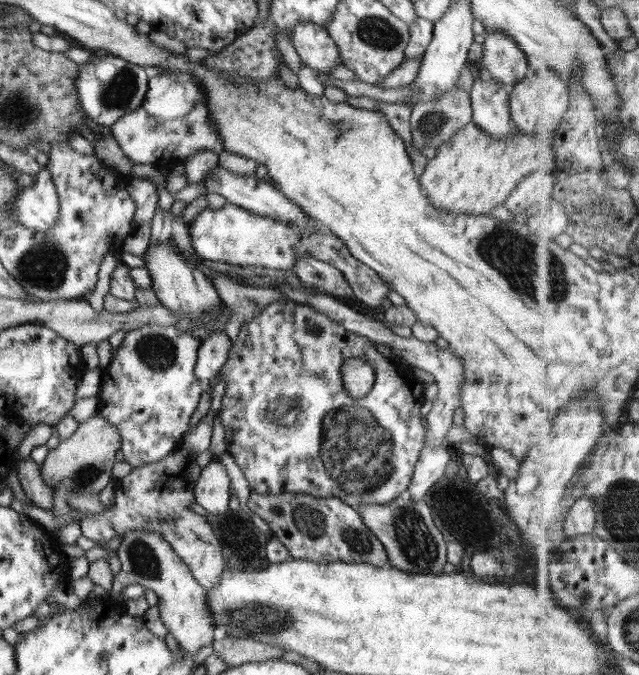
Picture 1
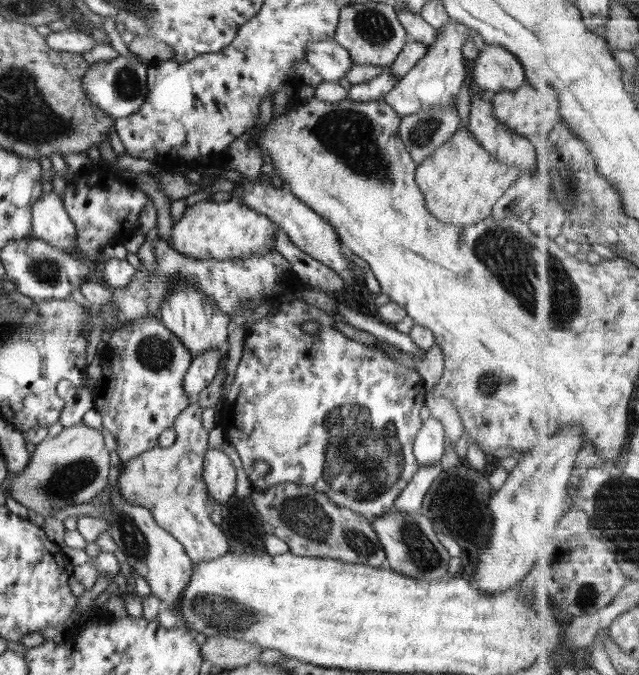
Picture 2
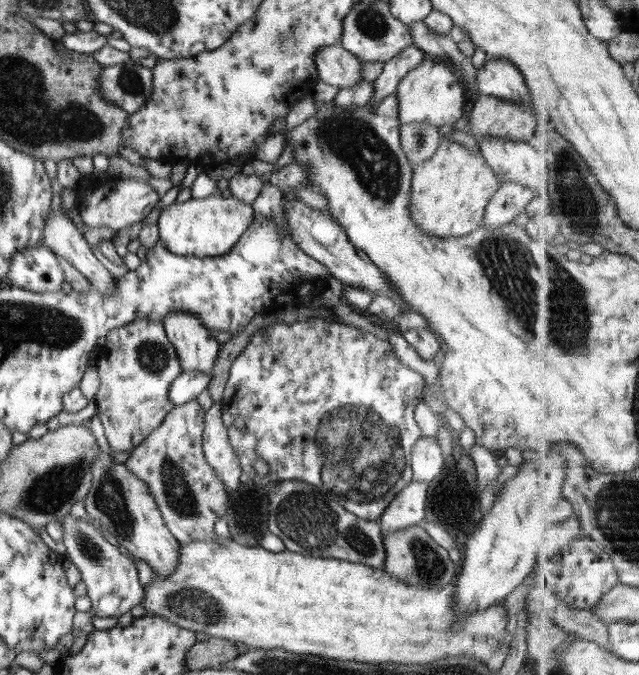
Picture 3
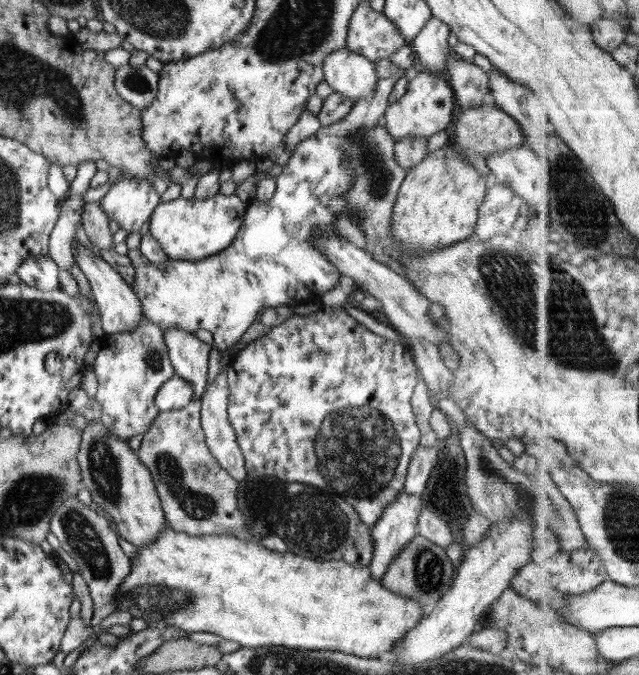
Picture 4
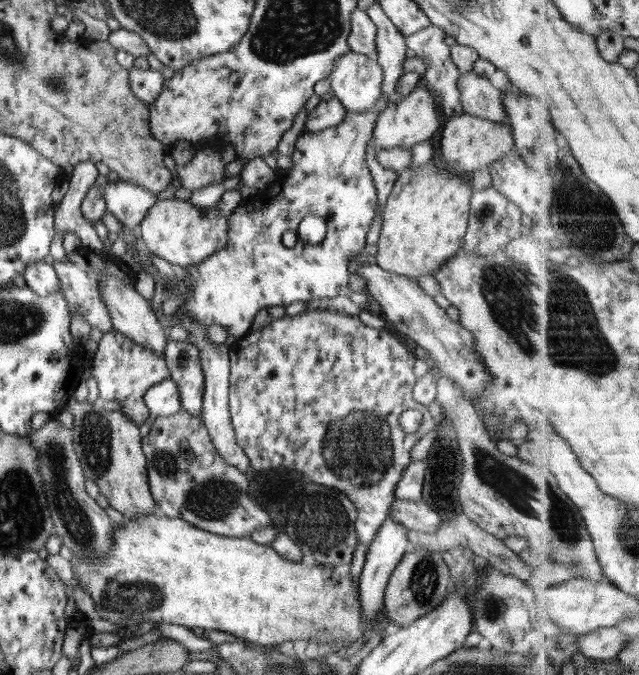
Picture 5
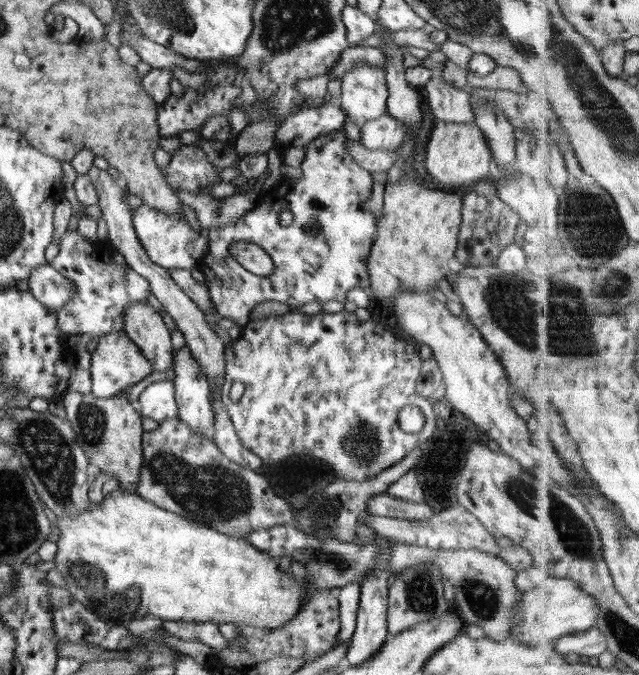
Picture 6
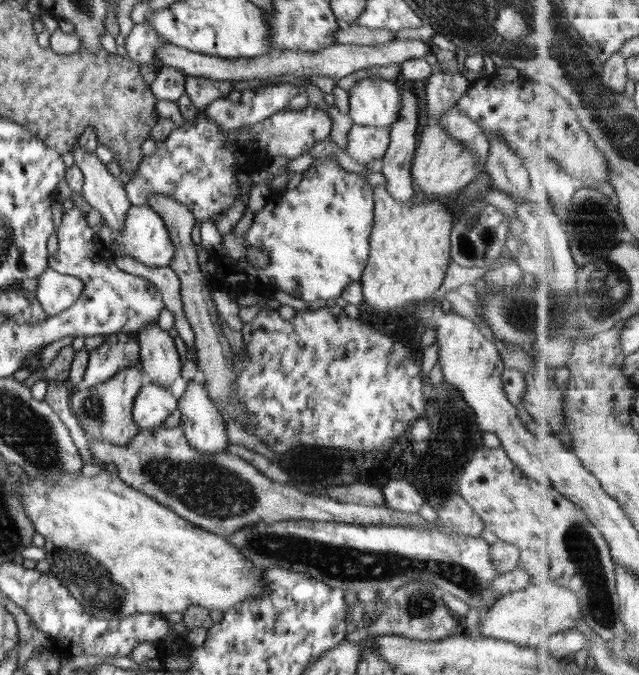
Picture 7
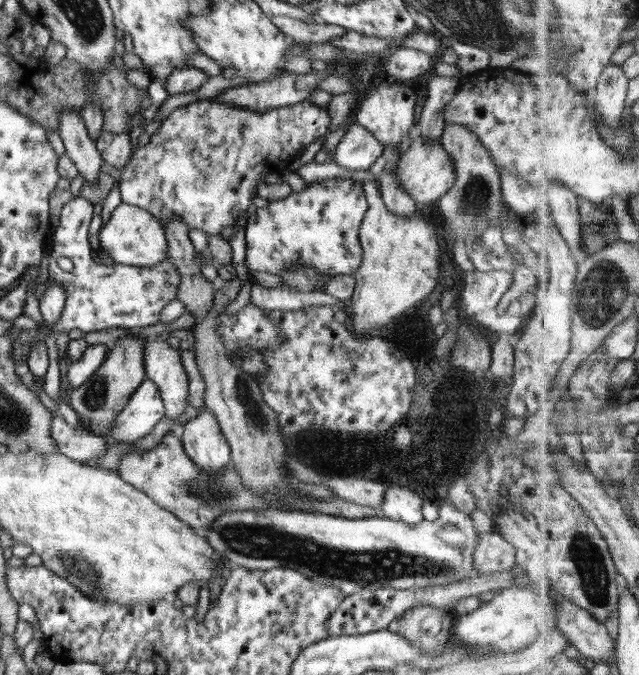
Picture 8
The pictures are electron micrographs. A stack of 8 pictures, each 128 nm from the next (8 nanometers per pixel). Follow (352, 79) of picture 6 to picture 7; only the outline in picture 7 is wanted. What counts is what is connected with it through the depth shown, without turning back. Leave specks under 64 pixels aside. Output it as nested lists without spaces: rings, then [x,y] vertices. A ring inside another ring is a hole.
[[[375,75],[360,79],[348,91],[353,124],[391,128],[403,107],[403,90]]]

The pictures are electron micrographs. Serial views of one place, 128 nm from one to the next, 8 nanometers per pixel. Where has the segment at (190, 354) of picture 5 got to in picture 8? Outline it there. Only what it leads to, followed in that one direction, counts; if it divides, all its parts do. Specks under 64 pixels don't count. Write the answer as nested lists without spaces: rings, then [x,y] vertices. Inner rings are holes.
[[[206,406],[178,431],[186,454],[209,476],[231,463],[231,452],[214,413]]]

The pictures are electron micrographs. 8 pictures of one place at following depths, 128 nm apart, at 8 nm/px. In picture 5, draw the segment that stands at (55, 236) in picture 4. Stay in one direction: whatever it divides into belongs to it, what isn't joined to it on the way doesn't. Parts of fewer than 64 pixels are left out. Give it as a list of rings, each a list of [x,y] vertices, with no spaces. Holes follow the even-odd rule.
[[[86,161],[74,165],[70,172],[72,174],[70,188],[62,198],[60,206],[56,207],[54,230],[62,236],[69,231],[75,232],[76,236],[82,238],[82,244],[88,244],[88,248],[94,248],[96,251],[96,248],[102,248],[102,242],[93,226],[83,218],[82,202],[99,178],[99,170],[95,163]]]

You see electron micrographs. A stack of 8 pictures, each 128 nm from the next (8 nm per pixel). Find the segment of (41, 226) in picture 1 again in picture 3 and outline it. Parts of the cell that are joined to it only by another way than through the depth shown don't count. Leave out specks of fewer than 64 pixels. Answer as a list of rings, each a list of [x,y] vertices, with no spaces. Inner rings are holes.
[[[50,211],[42,240],[52,253],[62,256],[81,272],[94,291],[111,294],[117,287],[117,279],[98,261],[94,250],[71,218],[65,218],[61,212]]]

